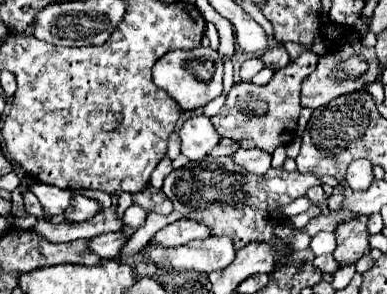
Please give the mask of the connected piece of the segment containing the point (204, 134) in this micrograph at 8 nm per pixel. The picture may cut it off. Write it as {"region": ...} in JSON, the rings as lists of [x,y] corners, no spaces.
{"region":[[[205,115],[187,119],[179,135],[181,135],[181,153],[187,155],[191,161],[205,159],[211,153],[211,149],[221,141],[221,135],[213,127],[211,119]]]}

